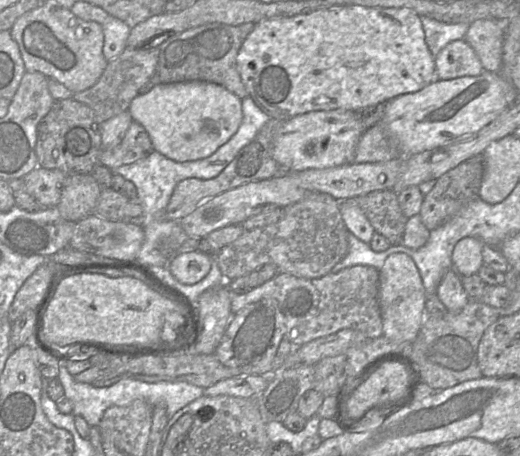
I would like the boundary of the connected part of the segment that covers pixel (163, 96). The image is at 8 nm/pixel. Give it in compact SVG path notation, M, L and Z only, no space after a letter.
M206 81L156 85L134 98L128 112L145 128L155 151L178 162L210 156L237 132L243 120L242 99L224 86Z

